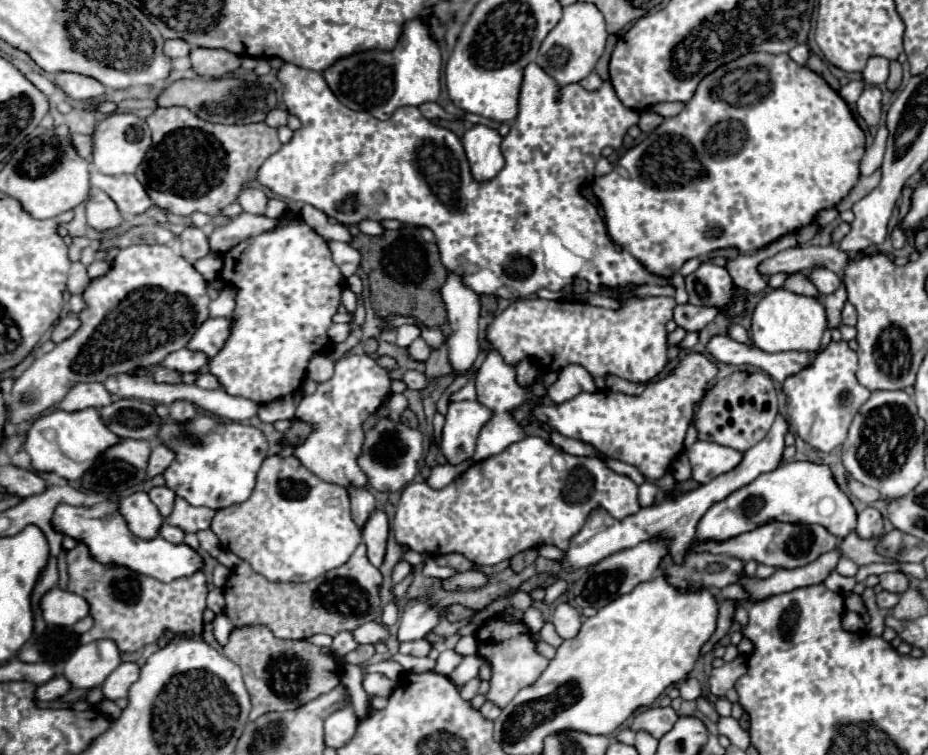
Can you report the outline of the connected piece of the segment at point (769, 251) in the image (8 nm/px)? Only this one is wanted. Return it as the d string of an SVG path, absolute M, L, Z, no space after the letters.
M795 233L787 234L781 237L779 240L771 243L764 249L758 250L753 255L737 255L735 259L729 259L725 269L729 272L729 275L733 277L735 285L751 295L757 295L757 293L763 293L767 283L765 279L757 273L757 265L763 261L763 259L769 258L778 252L788 249L797 245L797 239Z

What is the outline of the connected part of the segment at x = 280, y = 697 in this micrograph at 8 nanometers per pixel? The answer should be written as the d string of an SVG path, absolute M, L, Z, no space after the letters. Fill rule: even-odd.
M263 625L235 627L223 647L223 655L243 669L243 679L253 703L249 713L251 721L269 711L297 709L339 685L339 663L321 655L319 647L305 641L279 639Z

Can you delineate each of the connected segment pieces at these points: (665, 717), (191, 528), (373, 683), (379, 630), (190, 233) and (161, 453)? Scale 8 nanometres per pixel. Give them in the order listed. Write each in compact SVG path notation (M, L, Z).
M655 707L655 709L647 709L635 715L631 729L647 731L655 739L661 739L673 727L675 721L677 721L677 713L671 707Z
M177 497L173 513L165 519L169 525L183 529L185 533L197 533L201 529L209 529L215 511L209 507L193 507L185 499Z
M369 673L365 675L363 679L363 689L373 697L373 695L379 695L379 697L389 697L391 691L395 689L395 683L391 679L387 679L383 673Z
M371 621L371 623L363 623L363 627L353 629L351 635L357 643L377 643L387 639L387 629L381 623Z
M187 227L179 235L179 241L181 241L181 253L187 261L201 259L211 251L209 243L207 243L207 235L199 227Z
M153 441L151 459L149 459L149 465L147 465L147 477L145 477L145 481L149 481L149 479L161 475L161 473L169 467L171 461L173 461L173 453L171 453L165 445Z

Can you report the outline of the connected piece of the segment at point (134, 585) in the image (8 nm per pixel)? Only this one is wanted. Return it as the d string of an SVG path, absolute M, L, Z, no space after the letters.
M81 543L67 553L67 571L67 591L87 599L89 615L95 621L91 631L79 637L81 643L111 639L117 643L121 653L133 653L149 643L155 643L165 631L175 635L199 635L203 631L203 611L209 589L201 571L171 583L163 583L153 577L133 573L125 567L101 565L91 559L87 547Z

